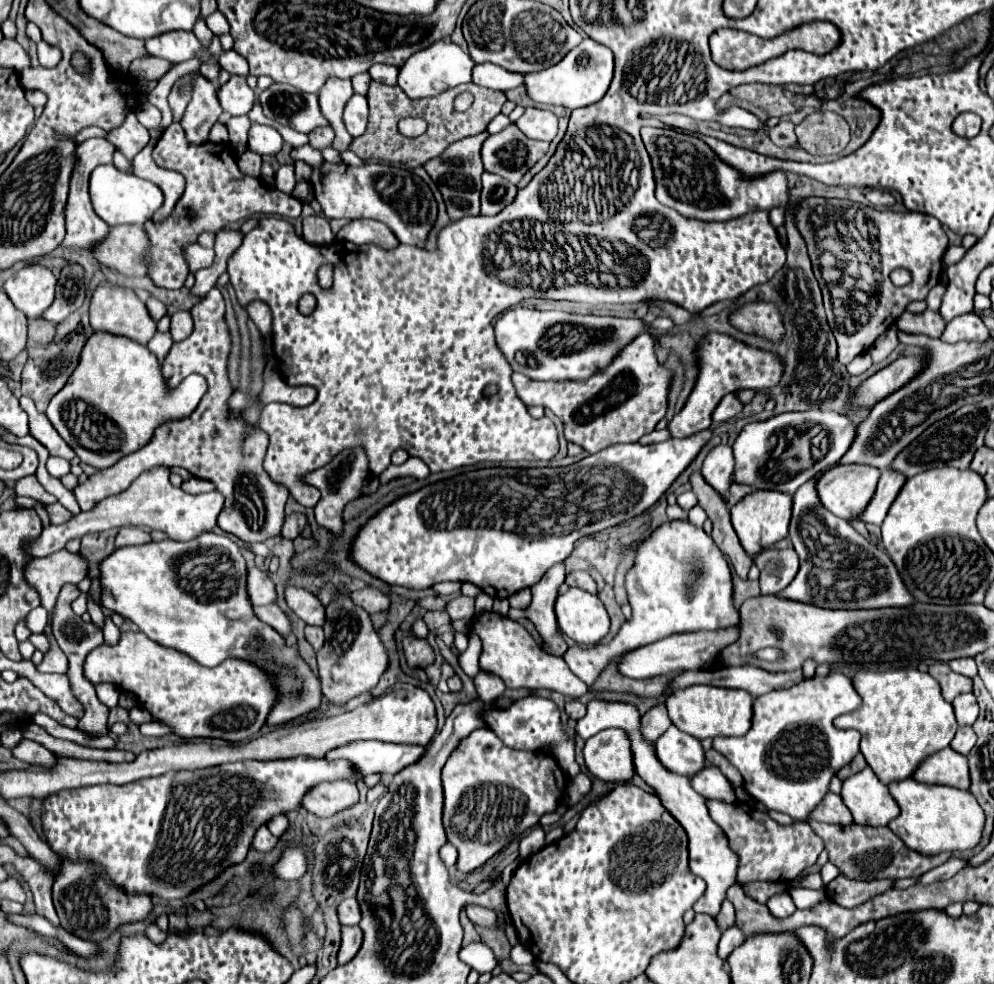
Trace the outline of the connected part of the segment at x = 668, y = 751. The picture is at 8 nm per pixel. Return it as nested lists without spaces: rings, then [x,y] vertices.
[[[670,726],[664,736],[656,740],[654,746],[658,760],[676,774],[692,778],[704,768],[706,758],[700,740],[680,732],[676,726]]]

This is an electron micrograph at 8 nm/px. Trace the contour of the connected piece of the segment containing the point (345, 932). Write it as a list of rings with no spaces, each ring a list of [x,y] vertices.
[[[342,926],[342,946],[338,952],[338,964],[350,962],[362,946],[360,926]]]

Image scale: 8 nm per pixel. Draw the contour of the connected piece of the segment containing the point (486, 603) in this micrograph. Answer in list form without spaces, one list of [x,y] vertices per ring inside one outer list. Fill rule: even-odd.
[[[480,592],[480,594],[478,594],[478,598],[475,599],[474,616],[478,616],[480,612],[487,612],[490,610],[492,610],[492,598],[490,598],[488,594],[484,594],[484,592]]]

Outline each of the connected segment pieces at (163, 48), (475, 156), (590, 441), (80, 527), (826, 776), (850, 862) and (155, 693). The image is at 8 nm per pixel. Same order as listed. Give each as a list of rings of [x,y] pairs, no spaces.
[[[174,30],[174,32],[164,32],[160,36],[154,36],[152,40],[144,42],[144,48],[150,56],[170,60],[172,64],[190,60],[198,54],[202,54],[202,44],[194,36],[194,32],[184,32],[184,30]]]
[[[482,132],[478,136],[470,136],[464,140],[458,140],[454,144],[450,144],[444,154],[440,154],[438,158],[432,158],[424,164],[424,170],[430,174],[430,178],[436,182],[444,204],[446,204],[446,212],[452,220],[458,220],[462,216],[476,216],[480,214],[480,176],[484,172],[482,168],[482,160],[480,160],[480,148],[482,142],[488,138],[488,132]]]
[[[640,334],[616,354],[608,368],[588,380],[538,382],[524,374],[512,374],[512,382],[518,398],[526,406],[550,408],[562,420],[566,440],[582,446],[588,454],[596,454],[612,444],[638,442],[666,416],[672,372],[658,364],[654,352],[656,342],[652,334]]]
[[[152,468],[150,472],[144,472],[136,484],[132,484],[126,492],[108,496],[100,504],[96,504],[88,512],[80,512],[72,520],[60,526],[46,526],[42,534],[36,540],[24,540],[24,552],[32,558],[44,558],[52,552],[58,552],[66,546],[66,542],[74,538],[82,538],[90,532],[104,532],[110,528],[122,528],[122,526],[148,526],[154,530],[166,532],[172,540],[192,540],[204,532],[210,532],[216,526],[218,514],[224,506],[224,496],[214,490],[203,494],[192,495],[184,490],[178,490],[168,480],[170,470],[168,468]]]
[[[830,672],[828,676],[814,676],[796,684],[788,690],[774,690],[756,698],[752,728],[744,736],[718,736],[714,738],[714,750],[728,758],[734,764],[742,778],[746,792],[760,800],[766,808],[784,812],[796,820],[804,820],[822,802],[828,792],[830,778],[846,766],[860,752],[860,732],[856,730],[838,730],[832,724],[832,718],[852,712],[860,706],[860,696],[856,694],[852,680],[840,672]]]
[[[810,820],[812,830],[824,840],[830,862],[840,868],[840,874],[852,880],[872,880],[872,878],[910,878],[910,876],[922,876],[924,872],[944,864],[952,854],[940,852],[936,856],[922,856],[910,848],[904,846],[904,842],[890,832],[890,828],[868,828],[850,824],[850,826],[836,826],[836,824],[822,824]]]
[[[142,632],[122,634],[118,646],[98,646],[84,662],[84,676],[96,686],[112,682],[122,692],[132,692],[138,704],[150,710],[156,720],[174,728],[182,738],[222,738],[244,742],[258,734],[276,704],[272,680],[252,662],[228,658],[216,668],[194,662],[188,654],[164,648]]]

